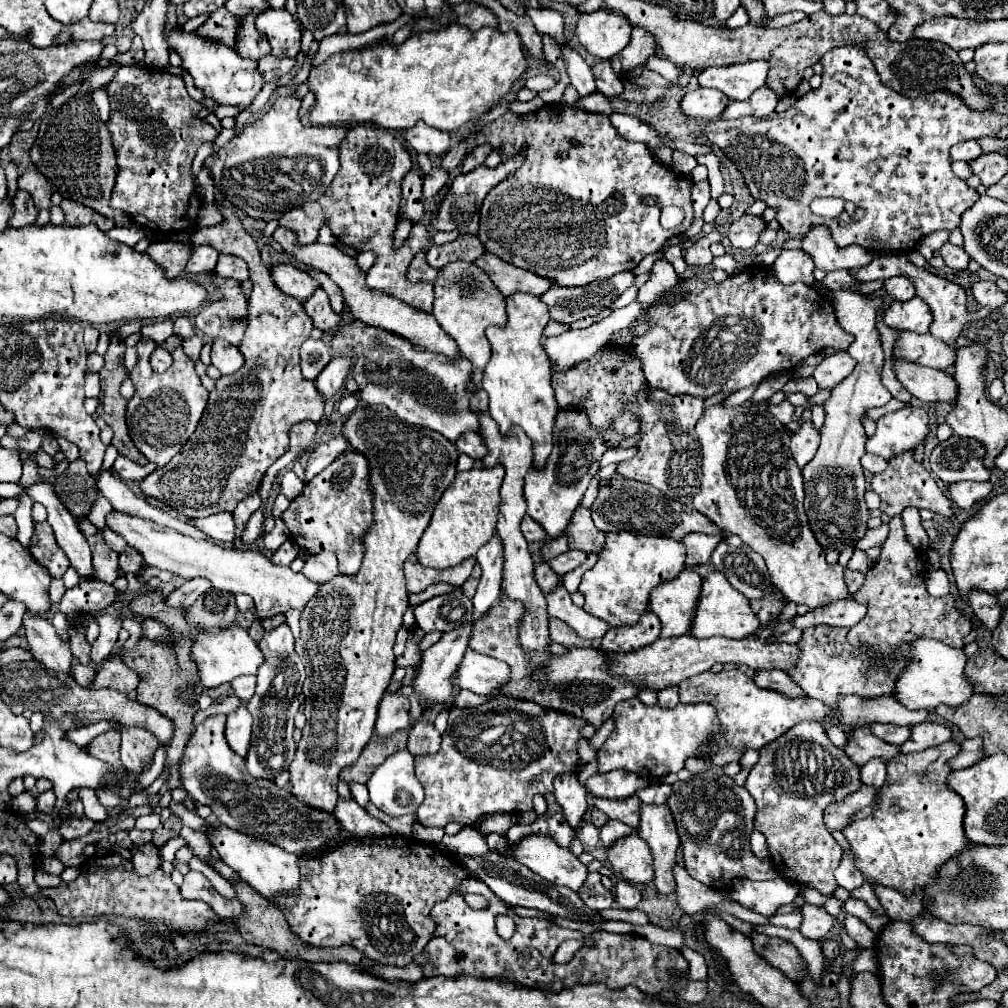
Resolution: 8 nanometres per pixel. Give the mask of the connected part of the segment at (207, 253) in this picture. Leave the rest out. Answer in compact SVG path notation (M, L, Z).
M200 245L200 247L194 247L194 253L188 261L188 267L186 271L192 271L192 273L206 273L206 271L212 271L216 267L216 261L218 261L218 251L210 245Z

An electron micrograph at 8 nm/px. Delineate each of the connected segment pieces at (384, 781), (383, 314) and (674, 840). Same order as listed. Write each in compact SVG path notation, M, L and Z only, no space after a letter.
M408 749L398 751L396 755L392 755L392 759L386 759L368 779L366 783L368 793L370 793L370 801L386 815L390 817L402 817L408 813L416 813L420 803L424 801L424 787L422 783L416 779L414 775L414 757L410 755Z
M282 225L274 231L272 237L284 247L284 251L288 251L290 255L294 255L298 261L302 261L306 265L312 265L314 269L326 273L338 285L342 289L344 301L352 309L354 319L360 319L360 321L364 321L368 325L374 325L374 327L388 329L388 331L398 333L398 335L404 335L406 339L410 339L418 347L430 349L430 351L438 351L438 353L444 353L448 357L456 357L458 355L458 347L456 347L454 339L444 333L444 329L436 323L434 315L430 315L426 311L418 311L418 309L414 309L414 307L410 307L410 305L406 305L406 303L402 303L398 299L392 299L392 297L368 291L368 287L364 283L364 273L360 273L360 269L356 265L356 259L348 257L338 247L334 247L334 245L322 245L322 243L312 243L312 245L300 247L300 245L296 245L294 231L288 231Z
M642 805L640 815L640 837L648 841L652 857L654 857L654 885L660 893L674 893L674 867L676 867L676 851L680 847L678 831L672 819L672 813L666 805Z

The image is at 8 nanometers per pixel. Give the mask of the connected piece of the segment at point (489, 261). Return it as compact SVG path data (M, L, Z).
M484 253L476 261L476 265L488 273L488 277L496 283L496 287L506 297L514 295L518 291L520 293L532 293L532 295L540 297L540 295L544 295L544 291L548 291L554 285L536 273L530 273L530 271L512 267L510 263L504 263L500 257L496 257L492 253Z

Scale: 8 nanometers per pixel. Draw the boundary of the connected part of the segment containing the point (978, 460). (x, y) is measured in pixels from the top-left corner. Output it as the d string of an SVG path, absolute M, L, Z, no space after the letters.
M952 435L930 455L930 469L932 473L946 485L974 479L974 481L988 481L990 471L984 467L984 447L980 441L970 437L956 437Z

